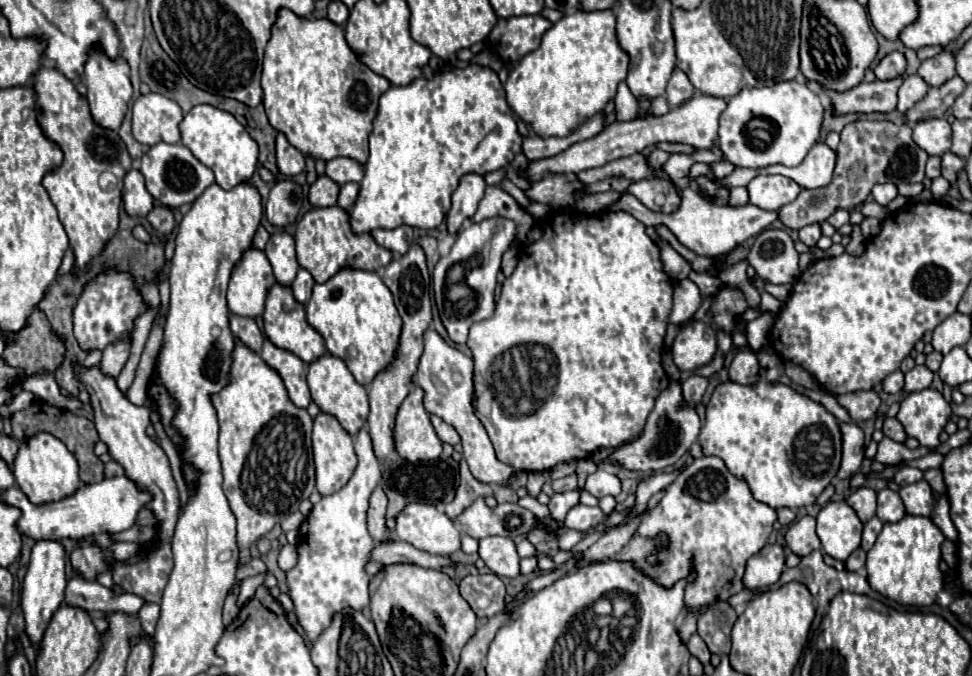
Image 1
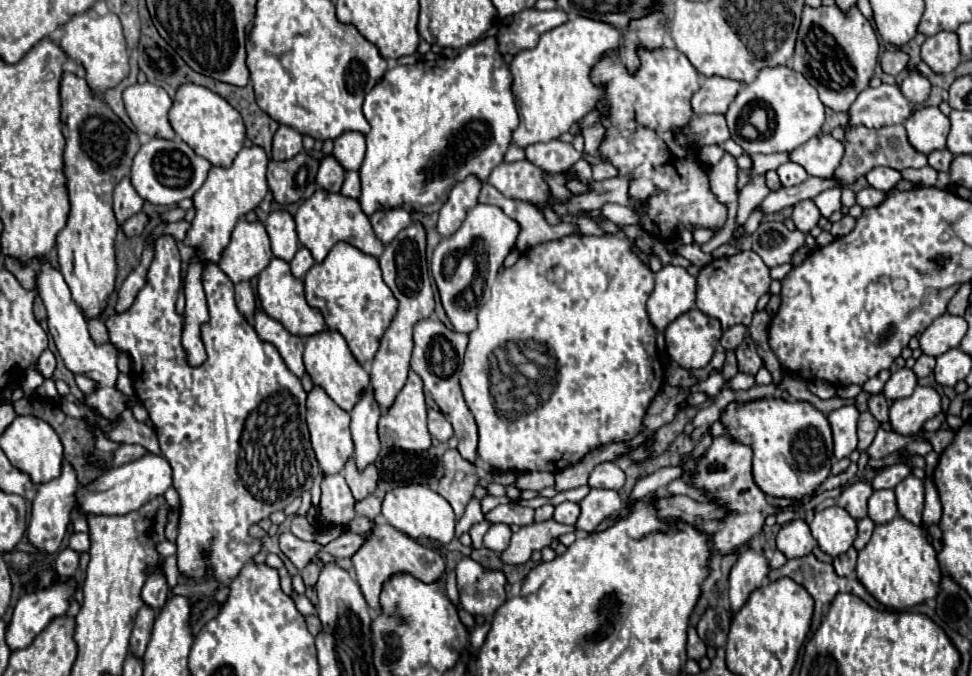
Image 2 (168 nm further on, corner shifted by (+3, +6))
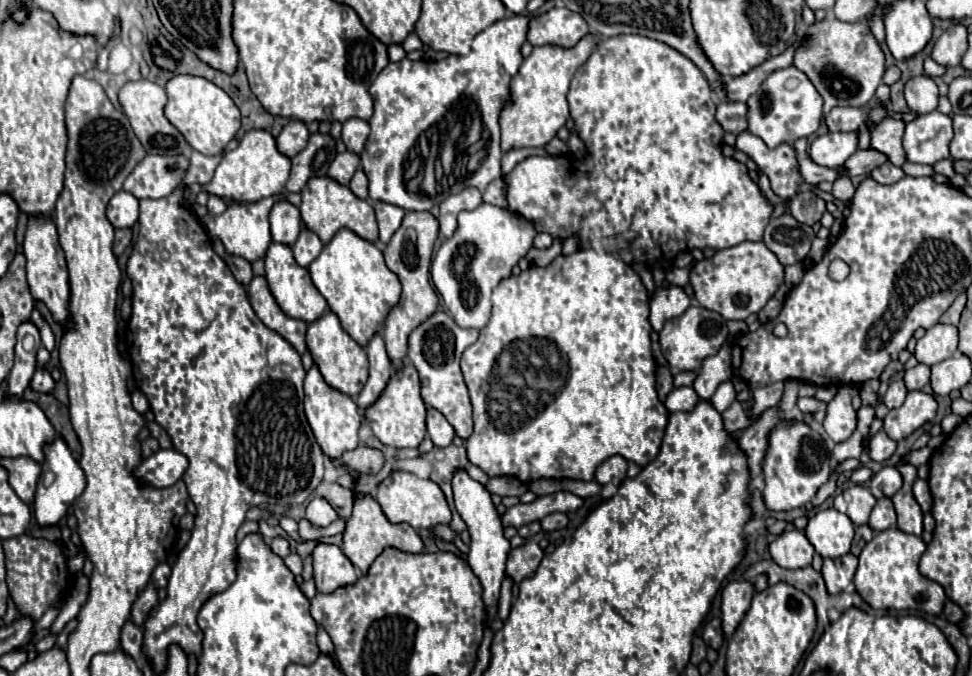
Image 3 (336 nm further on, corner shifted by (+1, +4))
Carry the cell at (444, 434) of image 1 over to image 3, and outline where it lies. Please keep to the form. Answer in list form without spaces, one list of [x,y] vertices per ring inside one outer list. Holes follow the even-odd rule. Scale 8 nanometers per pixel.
[[[433,407],[427,409],[427,433],[431,437],[431,441],[437,445],[437,447],[447,447],[451,445],[453,437],[455,437],[455,431],[453,427],[449,425],[449,421]]]

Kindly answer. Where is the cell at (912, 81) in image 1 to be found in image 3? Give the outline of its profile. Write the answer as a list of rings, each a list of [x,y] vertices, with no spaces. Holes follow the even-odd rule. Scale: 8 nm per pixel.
[[[927,75],[909,79],[905,83],[905,99],[907,99],[907,105],[911,107],[911,111],[931,113],[937,107],[937,99],[939,99],[935,81]]]

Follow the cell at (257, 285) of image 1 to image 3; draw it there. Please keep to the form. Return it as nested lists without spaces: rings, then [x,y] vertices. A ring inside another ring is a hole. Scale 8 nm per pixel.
[[[261,199],[259,203],[249,205],[237,205],[231,203],[229,209],[221,215],[205,215],[201,217],[201,223],[205,225],[211,239],[221,239],[227,255],[241,257],[249,263],[255,263],[257,259],[263,259],[269,245],[271,245],[271,233],[269,233],[269,209],[273,205],[273,199]]]

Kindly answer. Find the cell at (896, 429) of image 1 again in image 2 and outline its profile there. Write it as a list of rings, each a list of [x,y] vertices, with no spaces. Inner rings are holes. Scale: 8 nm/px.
[[[883,393],[871,395],[869,401],[867,401],[867,405],[869,405],[869,411],[873,413],[873,417],[875,417],[879,423],[883,423],[883,421],[889,419],[889,405],[887,405]]]

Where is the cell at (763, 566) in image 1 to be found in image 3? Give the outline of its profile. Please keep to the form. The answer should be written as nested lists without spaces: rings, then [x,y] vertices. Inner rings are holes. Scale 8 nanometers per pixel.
[[[731,581],[723,587],[721,611],[723,611],[725,637],[729,637],[735,631],[735,627],[739,625],[739,619],[743,619],[753,593],[755,593],[755,587],[749,581]]]

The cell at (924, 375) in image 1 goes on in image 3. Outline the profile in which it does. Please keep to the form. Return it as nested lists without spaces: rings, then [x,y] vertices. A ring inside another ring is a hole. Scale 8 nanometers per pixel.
[[[893,381],[893,383],[889,385],[885,397],[883,397],[883,403],[885,403],[889,409],[893,409],[893,407],[899,407],[905,397],[907,397],[907,387],[905,387],[905,383],[903,383],[903,381]]]

